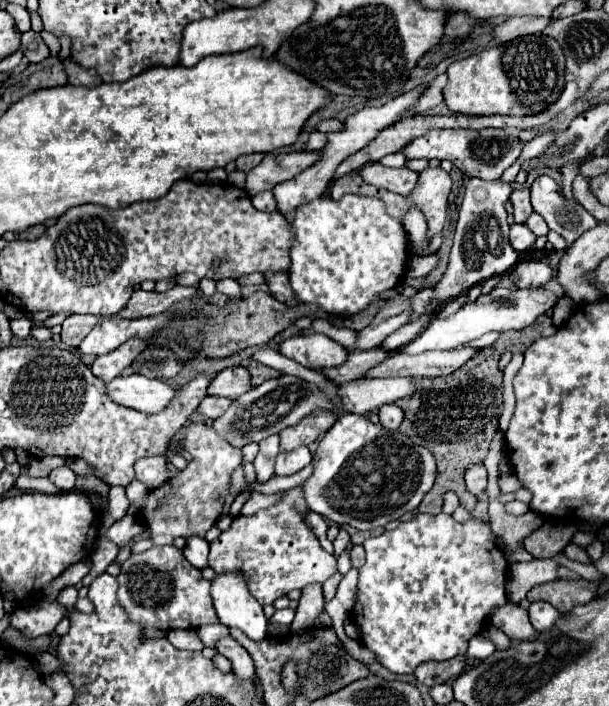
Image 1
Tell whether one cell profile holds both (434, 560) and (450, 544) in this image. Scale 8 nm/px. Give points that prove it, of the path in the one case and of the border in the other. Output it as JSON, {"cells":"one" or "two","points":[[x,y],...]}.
{"cells":"one","points":[[432,559]]}

